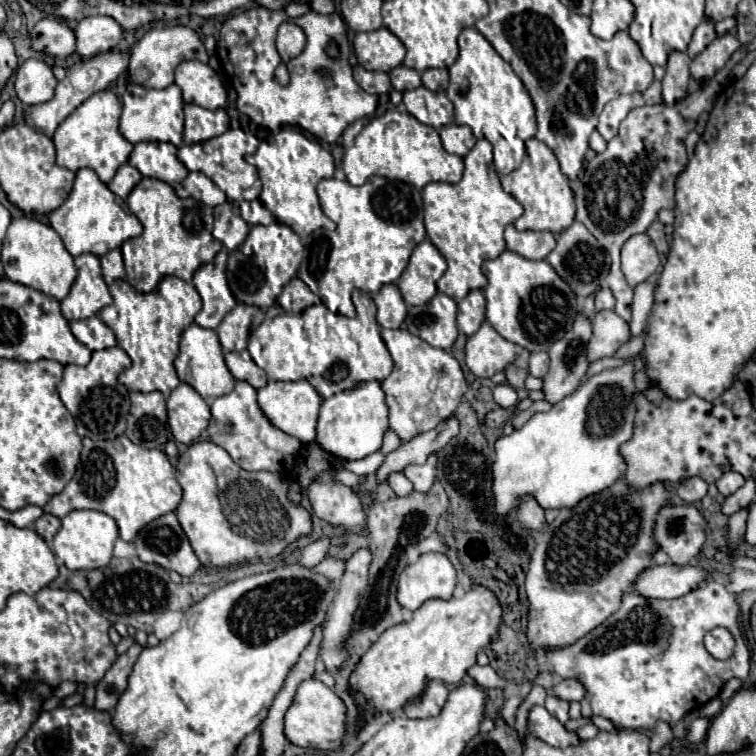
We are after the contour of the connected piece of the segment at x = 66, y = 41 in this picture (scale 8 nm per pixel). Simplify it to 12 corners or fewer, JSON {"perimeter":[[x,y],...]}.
{"perimeter":[[56,17],[30,29],[32,49],[68,57],[74,31]]}

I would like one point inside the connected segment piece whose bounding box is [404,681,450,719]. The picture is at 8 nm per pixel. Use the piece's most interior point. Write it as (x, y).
(434, 697)

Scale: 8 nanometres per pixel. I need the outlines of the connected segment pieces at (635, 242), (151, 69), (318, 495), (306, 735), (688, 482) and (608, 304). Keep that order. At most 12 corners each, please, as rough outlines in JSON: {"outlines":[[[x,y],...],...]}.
{"outlines":[[[648,235],[622,247],[622,273],[630,287],[658,271],[660,259]],[[190,27],[146,31],[130,47],[130,81],[174,83],[180,61],[208,63]],[[322,473],[308,487],[316,517],[362,531],[366,515],[350,487]],[[316,679],[298,685],[284,715],[290,743],[338,749],[344,703]],[[700,477],[684,479],[678,497],[696,503],[706,495],[706,481]],[[608,287],[596,293],[596,311],[614,309],[614,297]]]}

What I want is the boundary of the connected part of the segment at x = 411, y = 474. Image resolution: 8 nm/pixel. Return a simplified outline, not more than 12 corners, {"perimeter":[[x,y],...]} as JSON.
{"perimeter":[[436,455],[410,465],[404,475],[414,491],[426,493],[436,477]]}

